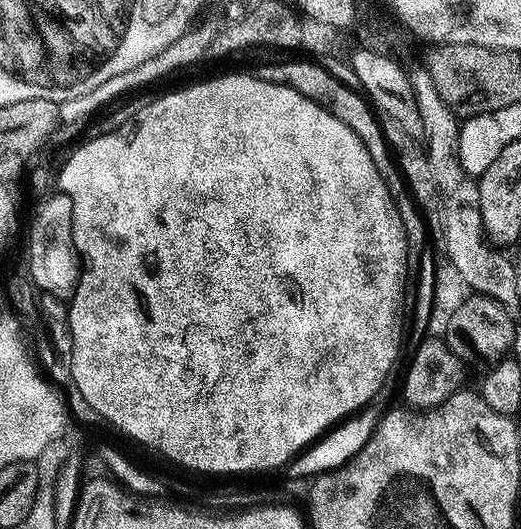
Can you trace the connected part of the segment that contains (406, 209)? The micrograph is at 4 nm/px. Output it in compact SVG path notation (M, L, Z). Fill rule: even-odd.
M302 60L306 61L270 61L267 65L256 69L256 75L264 83L276 83L280 87L292 87L292 91L300 91L304 99L312 99L312 103L324 107L324 111L336 115L336 119L340 119L340 123L344 123L344 127L348 127L348 131L352 131L352 135L356 135L356 139L360 139L360 143L368 147L368 155L372 155L372 163L376 163L376 171L380 171L396 203L396 211L400 211L400 219L404 223L406 232L408 263L406 264L406 290L402 304L402 344L407 350L413 351L427 340L429 333L426 332L432 324L436 260L434 261L434 253L430 250L431 242L428 240L426 218L422 216L422 210L410 196L410 190L406 188L402 171L398 168L390 144L386 142L386 136L382 133L382 122L376 116L369 100L357 88L349 89L332 70L322 66L325 64L321 60Z

